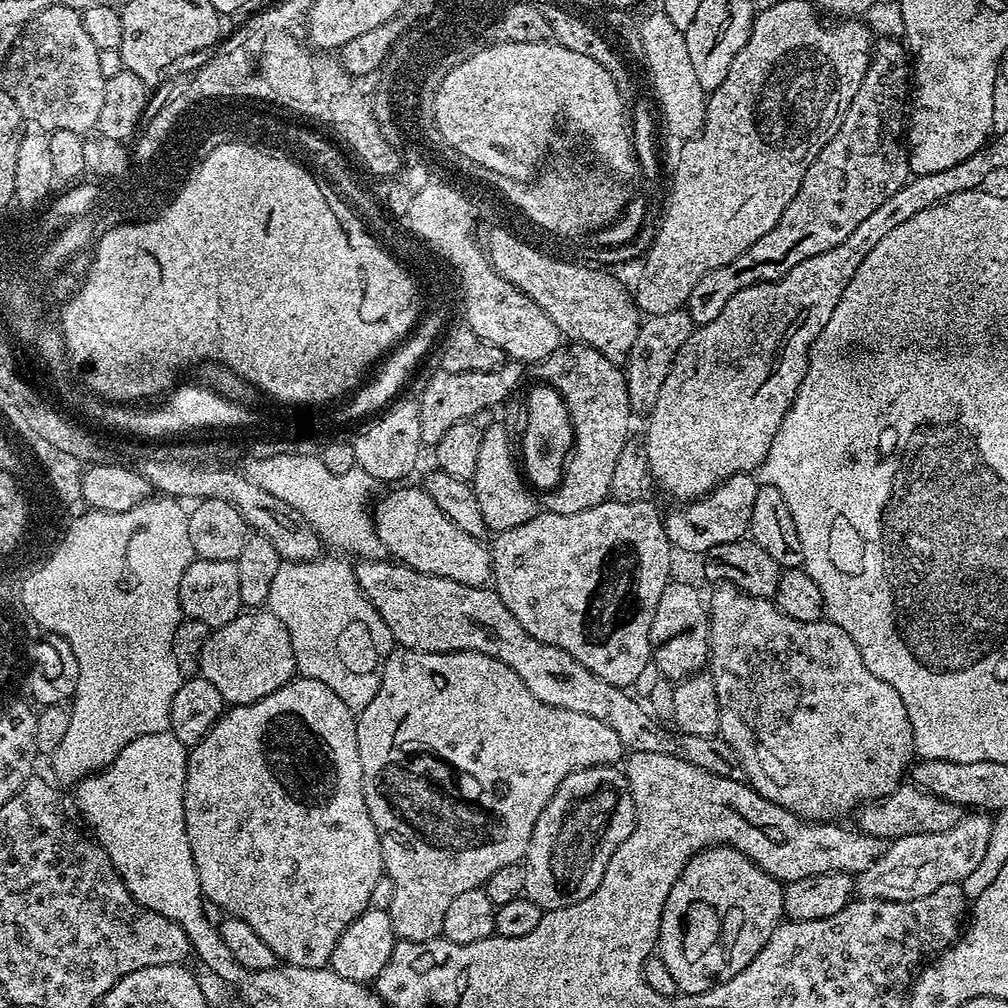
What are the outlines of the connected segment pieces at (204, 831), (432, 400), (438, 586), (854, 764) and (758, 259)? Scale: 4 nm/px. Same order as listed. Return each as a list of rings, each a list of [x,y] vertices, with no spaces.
[[[294,678],[286,686],[274,690],[274,694],[270,694],[253,704],[238,704],[229,707],[224,715],[220,717],[219,722],[210,730],[210,734],[206,734],[206,738],[202,738],[197,744],[191,745],[188,753],[188,773],[184,783],[184,829],[188,831],[188,845],[192,851],[194,866],[200,879],[200,891],[209,905],[217,904],[222,911],[228,912],[224,914],[246,922],[250,926],[250,930],[254,930],[254,934],[258,934],[258,938],[262,938],[262,942],[266,942],[266,946],[270,946],[270,950],[274,950],[277,961],[293,968],[325,967],[331,961],[334,954],[334,946],[338,942],[338,938],[342,938],[346,926],[350,926],[350,922],[357,920],[370,906],[370,894],[374,894],[374,882],[378,882],[378,878],[384,872],[384,856],[380,853],[380,839],[374,830],[374,822],[366,810],[366,798],[364,797],[364,787],[362,786],[362,762],[358,758],[356,716],[353,709],[348,708],[346,702],[342,702],[342,698],[338,698],[338,694],[334,694],[334,690],[330,690],[330,686],[307,678]]]
[[[512,362],[488,369],[487,372],[449,372],[433,371],[434,374],[424,384],[418,395],[420,405],[420,443],[434,446],[442,434],[460,420],[475,417],[475,412],[488,408],[491,404],[500,404],[512,392],[512,387],[520,380],[517,365]]]
[[[361,559],[354,571],[360,591],[374,606],[382,622],[386,622],[393,641],[399,647],[411,648],[414,652],[482,652],[493,656],[510,666],[510,670],[514,670],[518,678],[522,678],[534,698],[555,708],[590,714],[590,718],[606,722],[606,726],[610,726],[610,730],[618,734],[629,753],[657,752],[677,756],[715,776],[737,775],[738,768],[733,757],[723,747],[715,748],[709,737],[667,732],[660,725],[663,723],[643,703],[640,705],[631,696],[631,691],[598,678],[596,674],[586,670],[582,662],[570,658],[570,654],[538,642],[530,634],[526,634],[514,614],[510,614],[506,602],[502,602],[502,598],[496,593],[495,587],[466,586],[450,578],[416,572],[407,564],[384,559]]]
[[[724,582],[716,587],[720,588],[713,590],[712,604],[710,600],[710,671],[720,703],[719,735],[724,736],[723,743],[734,753],[742,772],[748,775],[747,783],[761,801],[785,809],[789,813],[797,812],[800,818],[808,822],[840,822],[844,820],[842,818],[847,812],[855,813],[868,801],[880,800],[889,796],[895,788],[899,788],[913,763],[912,723],[898,690],[894,690],[890,682],[882,682],[878,674],[870,674],[870,669],[866,667],[866,662],[862,662],[862,654],[850,634],[846,634],[846,630],[827,619],[803,624],[802,621],[787,616],[771,599],[749,596],[733,584]]]
[[[877,39],[870,53],[868,69],[862,82],[852,101],[843,109],[842,119],[835,125],[836,134],[829,135],[819,145],[818,151],[811,157],[808,169],[804,171],[804,177],[794,198],[782,210],[780,221],[736,259],[737,269],[741,268],[742,271],[748,272],[752,268],[751,279],[756,282],[780,279],[791,268],[798,266],[798,262],[814,258],[814,254],[822,254],[846,242],[846,238],[854,234],[854,230],[858,230],[858,226],[862,226],[862,222],[866,222],[866,218],[870,218],[870,214],[874,214],[874,210],[878,210],[878,206],[882,206],[882,202],[886,202],[890,194],[894,194],[903,184],[908,183],[910,173],[905,145],[901,141],[900,145],[896,141],[895,134],[890,129],[884,128],[884,120],[892,120],[899,114],[907,92],[909,95],[910,56],[905,45],[899,39]]]

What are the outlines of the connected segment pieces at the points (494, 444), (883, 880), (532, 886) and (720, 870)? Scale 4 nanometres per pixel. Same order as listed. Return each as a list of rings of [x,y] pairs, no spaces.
[[[492,424],[489,428],[483,429],[478,450],[478,464],[470,483],[478,500],[482,518],[493,533],[499,534],[514,526],[522,526],[522,522],[537,515],[537,501],[536,504],[532,501],[533,493],[522,479],[521,469],[514,459],[513,445],[512,448],[508,445],[508,432],[500,424]]]
[[[968,814],[958,826],[938,834],[898,836],[885,847],[884,852],[869,868],[858,876],[858,892],[865,900],[917,900],[934,894],[942,886],[961,882],[982,860],[993,828],[993,817],[988,814]]]
[[[599,764],[571,772],[569,776],[562,778],[554,798],[550,798],[546,810],[542,810],[532,831],[528,855],[522,861],[526,870],[524,895],[540,909],[565,908],[590,898],[590,894],[598,890],[598,882],[602,882],[602,874],[606,874],[606,866],[614,850],[618,850],[618,846],[622,846],[622,842],[630,838],[636,825],[636,807],[628,788],[627,775],[618,769],[611,764]]]
[[[705,848],[692,857],[666,898],[660,919],[658,956],[664,961],[666,970],[674,974],[677,989],[699,997],[715,984],[726,982],[741,972],[759,954],[762,946],[766,946],[783,916],[784,888],[781,881],[764,872],[736,848]]]

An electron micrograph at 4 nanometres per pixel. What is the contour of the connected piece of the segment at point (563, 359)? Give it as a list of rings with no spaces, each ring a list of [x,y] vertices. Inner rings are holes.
[[[568,342],[555,348],[539,368],[544,375],[543,383],[554,389],[568,407],[574,437],[574,451],[564,466],[564,476],[555,488],[547,489],[543,493],[542,508],[543,511],[554,514],[582,514],[582,510],[590,510],[609,499],[610,477],[614,475],[614,465],[622,446],[630,438],[628,419],[633,419],[634,416],[632,404],[628,401],[628,382],[617,361],[610,360],[596,348],[589,348],[587,344],[579,342]]]

